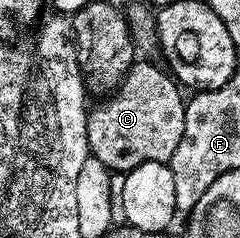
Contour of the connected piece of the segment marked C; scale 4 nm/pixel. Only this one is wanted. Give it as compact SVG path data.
M142 59L135 60L117 89L103 100L107 101L89 110L86 130L90 155L100 159L107 171L125 175L144 163L168 163L176 147L180 147L186 101L178 82L161 64L158 65Z

